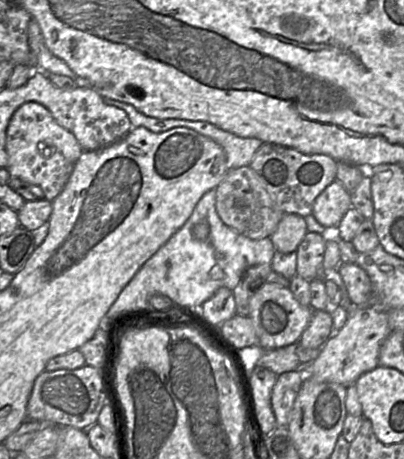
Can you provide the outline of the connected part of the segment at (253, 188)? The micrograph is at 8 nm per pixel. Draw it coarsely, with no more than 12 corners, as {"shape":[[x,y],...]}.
{"shape":[[249,166],[216,187],[225,225],[270,237],[286,214]]}

